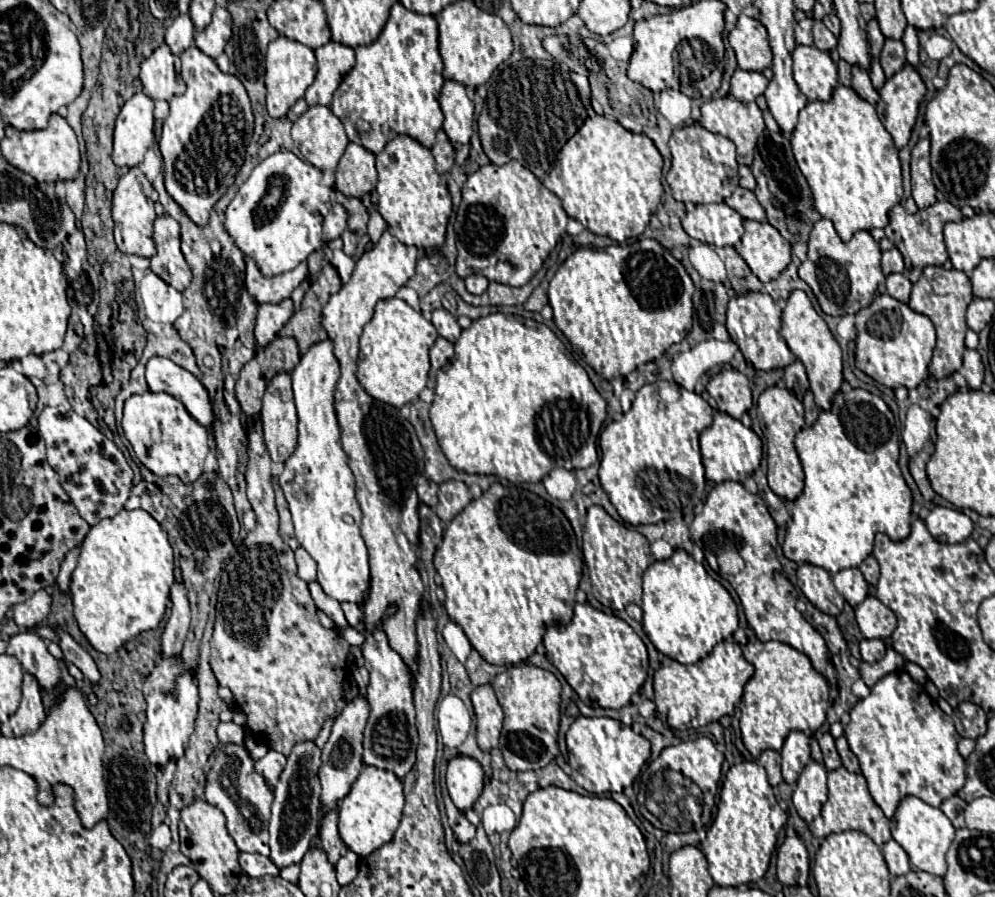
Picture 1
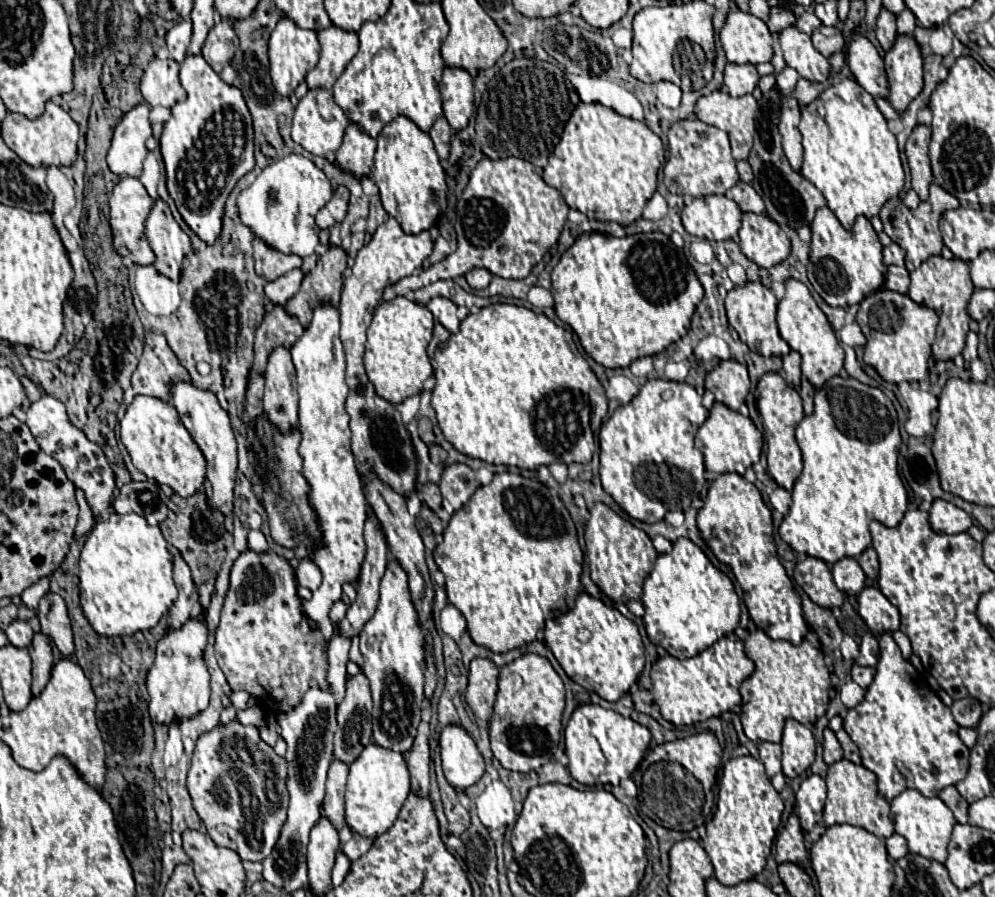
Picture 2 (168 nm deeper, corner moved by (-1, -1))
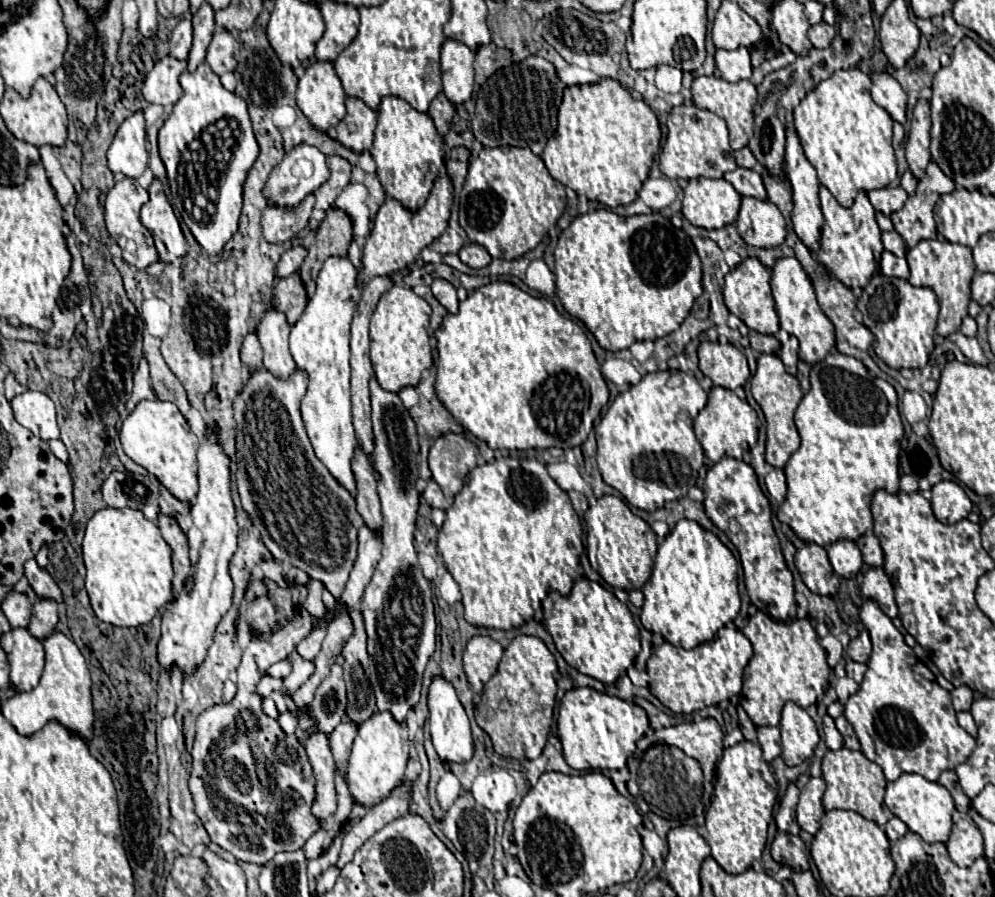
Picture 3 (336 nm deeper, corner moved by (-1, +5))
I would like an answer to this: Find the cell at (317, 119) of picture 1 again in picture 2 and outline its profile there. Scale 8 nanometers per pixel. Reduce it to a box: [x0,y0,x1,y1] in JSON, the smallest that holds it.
[292,90,350,158]

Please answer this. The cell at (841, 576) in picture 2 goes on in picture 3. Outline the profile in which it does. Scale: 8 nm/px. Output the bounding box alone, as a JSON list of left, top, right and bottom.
[826,540,862,578]

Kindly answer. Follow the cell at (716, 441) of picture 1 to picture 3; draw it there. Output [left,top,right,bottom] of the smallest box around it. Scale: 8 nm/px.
[694,386,758,462]

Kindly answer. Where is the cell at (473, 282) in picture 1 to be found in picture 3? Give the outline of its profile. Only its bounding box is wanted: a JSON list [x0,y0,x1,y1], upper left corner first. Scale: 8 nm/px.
[458,242,492,268]

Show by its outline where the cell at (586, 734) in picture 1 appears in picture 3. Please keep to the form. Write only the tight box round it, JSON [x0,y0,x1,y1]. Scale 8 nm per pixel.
[558,688,648,770]

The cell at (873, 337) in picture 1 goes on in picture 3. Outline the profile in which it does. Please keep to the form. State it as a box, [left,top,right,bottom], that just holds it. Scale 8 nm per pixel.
[858,274,938,368]

